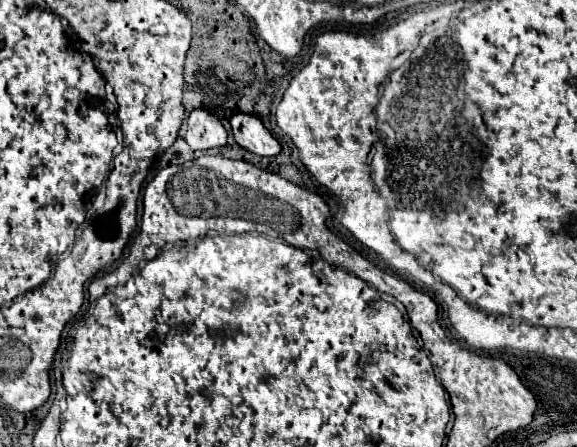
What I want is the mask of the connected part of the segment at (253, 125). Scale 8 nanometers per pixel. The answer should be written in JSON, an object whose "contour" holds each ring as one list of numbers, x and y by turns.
{"contour":[[236,114,230,120,232,134,238,146,258,156,276,156,280,154,280,144,264,128,262,120,254,114]]}

